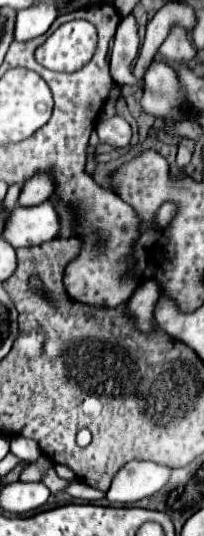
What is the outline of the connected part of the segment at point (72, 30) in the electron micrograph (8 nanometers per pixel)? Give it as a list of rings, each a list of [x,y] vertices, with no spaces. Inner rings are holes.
[[[75,19],[63,23],[43,45],[39,51],[41,59],[49,59],[53,69],[81,69],[91,61],[97,49],[97,29],[85,19]]]

